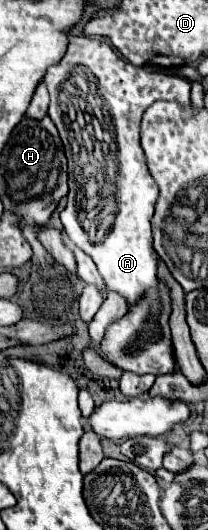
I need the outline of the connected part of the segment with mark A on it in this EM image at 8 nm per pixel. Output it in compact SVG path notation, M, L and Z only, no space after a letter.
M68 35L68 49L66 49L64 57L56 65L48 67L48 71L44 75L44 83L48 85L48 91L50 91L48 115L52 117L54 125L60 131L68 159L72 159L72 149L68 143L68 131L62 121L64 113L58 103L58 93L60 93L60 85L70 79L70 75L72 75L70 71L78 65L78 61L82 61L82 65L96 77L98 95L104 99L108 113L110 113L110 119L112 119L112 125L114 125L116 145L118 145L118 149L116 149L116 157L118 157L116 207L118 209L116 209L112 227L106 229L106 235L92 235L92 229L84 229L82 225L78 225L76 207L74 207L72 199L66 201L66 207L60 213L60 219L62 219L62 225L64 225L70 241L92 257L92 261L96 263L108 289L116 291L118 295L124 295L128 309L132 309L148 293L148 289L158 287L156 253L152 249L152 231L150 231L150 219L154 215L158 187L148 171L144 151L140 147L142 115L156 101L178 101L178 103L182 103L182 107L188 107L190 105L190 83L180 77L174 77L174 75L152 73L152 71L146 71L144 67L130 65L102 39Z

